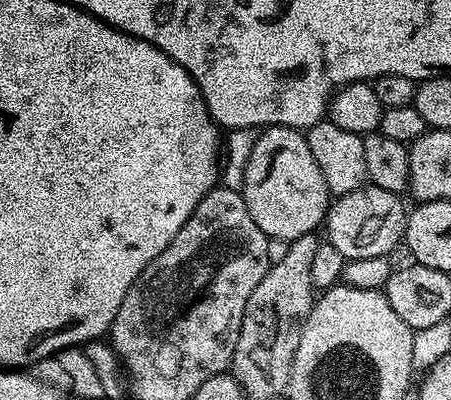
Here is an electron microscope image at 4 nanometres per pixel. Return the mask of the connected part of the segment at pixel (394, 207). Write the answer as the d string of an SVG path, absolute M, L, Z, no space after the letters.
M372 186L351 190L351 194L336 197L330 203L323 225L323 232L329 235L326 236L327 243L335 246L335 250L339 250L339 254L343 254L346 260L389 256L392 248L396 244L400 245L405 235L407 207L401 199L396 192Z

